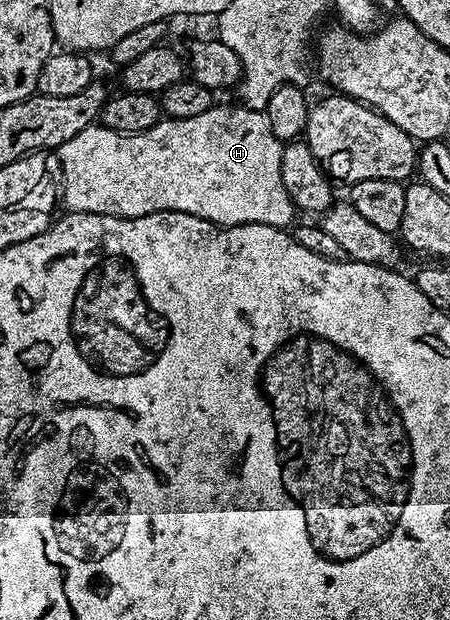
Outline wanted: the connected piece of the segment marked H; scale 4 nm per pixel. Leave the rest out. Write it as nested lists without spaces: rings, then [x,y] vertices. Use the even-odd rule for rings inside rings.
[[[214,106],[203,114],[195,114],[195,118],[183,118],[182,120],[165,118],[146,132],[134,132],[132,134],[116,132],[104,126],[94,126],[75,134],[75,138],[71,138],[71,142],[67,142],[59,150],[61,169],[65,175],[63,204],[64,207],[67,206],[66,209],[75,212],[94,212],[104,216],[146,216],[152,212],[186,212],[192,216],[210,220],[212,224],[224,224],[227,228],[236,224],[269,224],[272,228],[285,230],[294,223],[295,209],[293,200],[289,197],[289,191],[285,188],[283,174],[281,173],[282,147],[282,141],[272,132],[272,126],[269,125],[266,113],[256,108],[244,106],[238,106],[238,108]]]

